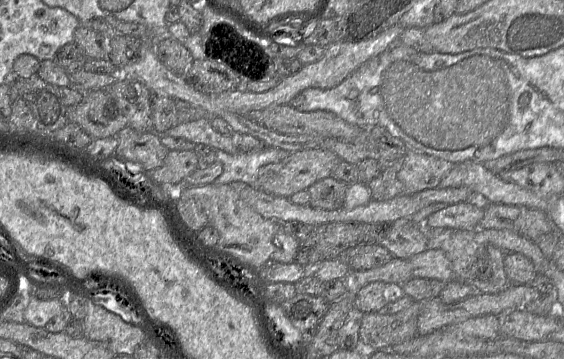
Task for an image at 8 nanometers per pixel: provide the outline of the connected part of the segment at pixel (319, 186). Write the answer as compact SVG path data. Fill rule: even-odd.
M330 175L313 185L307 191L310 194L309 205L323 210L336 210L343 207L348 185Z

